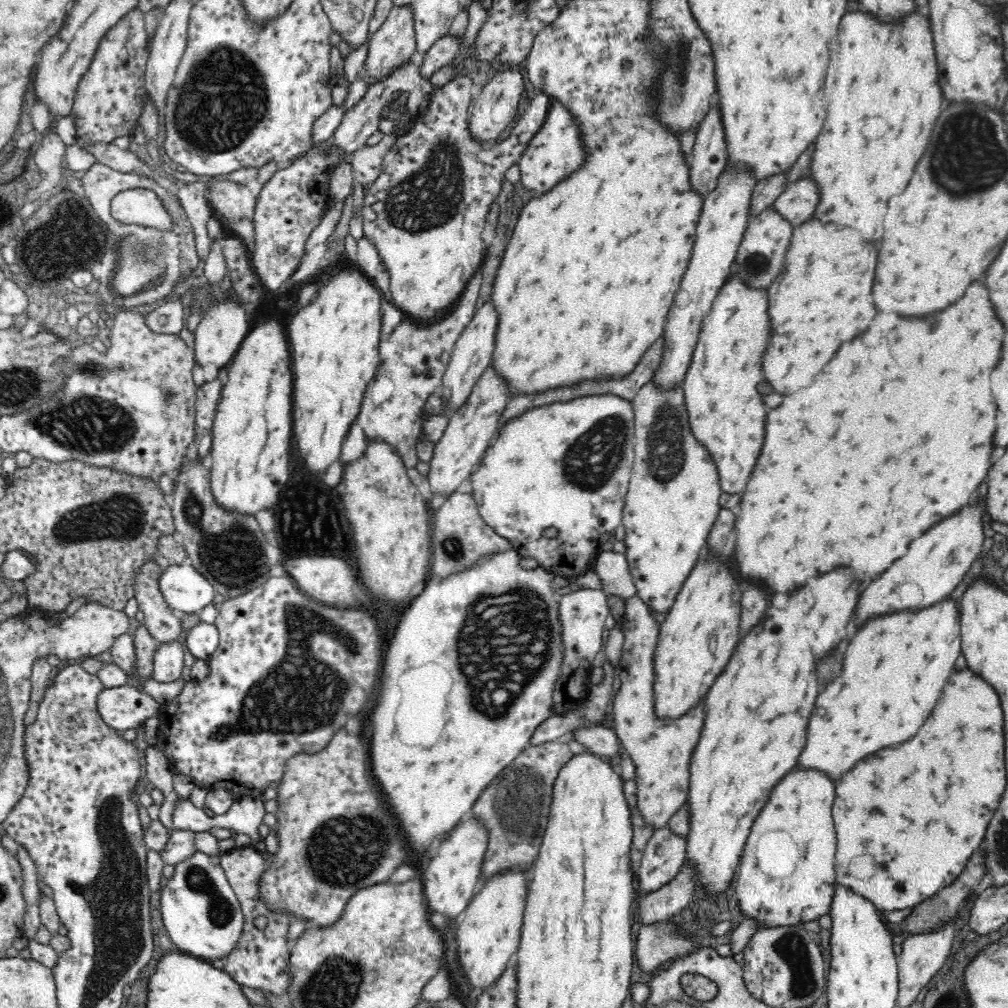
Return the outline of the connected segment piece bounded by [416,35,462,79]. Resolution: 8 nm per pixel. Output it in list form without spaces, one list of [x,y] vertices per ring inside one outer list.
[[[450,35],[443,36],[437,40],[424,54],[416,59],[418,72],[425,79],[429,79],[434,72],[442,66],[447,66],[451,60],[460,53],[462,37],[455,39]]]

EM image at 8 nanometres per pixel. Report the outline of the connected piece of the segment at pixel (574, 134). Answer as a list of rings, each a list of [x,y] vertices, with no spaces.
[[[551,100],[542,128],[528,142],[518,162],[524,187],[539,195],[552,190],[552,186],[556,186],[556,182],[560,182],[568,174],[576,172],[584,164],[584,158],[586,158],[580,138],[582,138],[580,123],[572,117],[572,113],[568,113],[568,108],[560,104],[560,101]]]

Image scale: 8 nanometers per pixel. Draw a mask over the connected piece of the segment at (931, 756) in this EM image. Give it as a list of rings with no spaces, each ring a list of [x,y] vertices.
[[[954,672],[948,680],[948,686],[944,686],[944,694],[940,696],[940,702],[936,710],[932,710],[932,716],[920,728],[920,732],[908,740],[902,742],[896,748],[884,748],[872,756],[868,756],[868,770],[864,762],[858,762],[842,780],[835,783],[835,799],[832,807],[832,816],[837,835],[837,849],[835,852],[836,882],[845,886],[857,895],[867,898],[880,911],[904,910],[919,905],[927,898],[932,898],[940,889],[950,886],[956,876],[964,870],[966,858],[972,856],[972,852],[978,848],[978,844],[984,840],[986,826],[994,814],[994,810],[1000,802],[1000,797],[1006,786],[1006,762],[1004,744],[1004,711],[998,693],[991,684],[988,684],[979,674],[970,672]]]

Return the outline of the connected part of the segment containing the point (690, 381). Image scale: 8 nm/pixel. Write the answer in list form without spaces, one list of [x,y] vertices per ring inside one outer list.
[[[730,274],[725,286],[714,299],[709,314],[704,317],[702,328],[695,346],[692,363],[688,367],[683,388],[686,412],[690,430],[696,436],[696,440],[708,448],[712,454],[712,460],[716,462],[720,486],[722,492],[738,494],[746,490],[748,476],[754,470],[756,458],[760,456],[760,444],[764,442],[764,424],[766,424],[766,406],[762,402],[762,396],[758,396],[758,384],[762,382],[762,356],[764,346],[768,344],[768,290],[752,289],[744,283],[743,278],[736,278]]]

